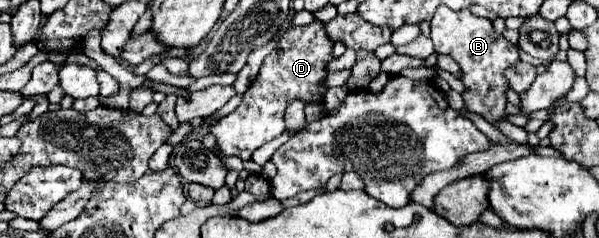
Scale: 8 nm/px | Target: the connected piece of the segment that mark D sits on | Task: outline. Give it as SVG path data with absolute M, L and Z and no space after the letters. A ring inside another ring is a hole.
M313 22L309 26L289 26L281 34L277 48L263 60L261 70L251 82L249 90L243 94L239 108L221 118L217 126L211 128L221 146L221 152L249 160L255 148L271 142L285 132L283 116L289 102L323 102L327 88L319 90L319 82L327 78L327 64L331 60L333 40L327 40L327 32L323 32L321 22Z

